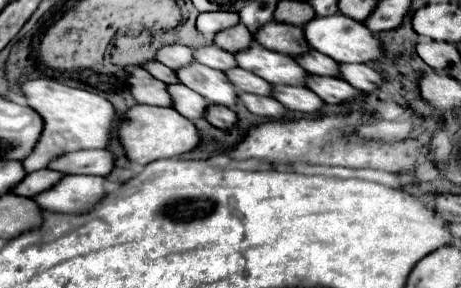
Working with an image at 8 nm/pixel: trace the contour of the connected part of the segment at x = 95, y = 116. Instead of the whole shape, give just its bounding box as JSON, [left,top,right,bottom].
[21,79,119,173]

